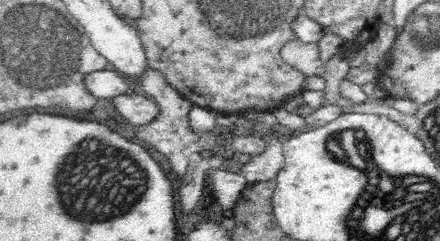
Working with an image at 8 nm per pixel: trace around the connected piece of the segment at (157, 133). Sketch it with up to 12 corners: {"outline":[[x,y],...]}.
{"outline":[[147,68],[141,88],[158,113],[135,138],[165,158],[177,180],[218,131],[191,126],[193,105]]}

